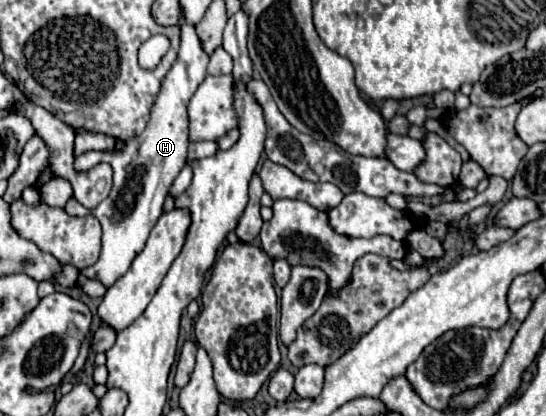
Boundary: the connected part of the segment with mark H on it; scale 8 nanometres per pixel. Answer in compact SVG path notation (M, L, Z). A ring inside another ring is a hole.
M180 16L180 50L178 60L172 64L168 74L162 80L162 88L156 96L154 108L150 112L150 122L146 130L136 140L122 140L120 150L90 150L76 158L76 168L86 170L98 162L108 162L114 168L114 186L106 200L102 200L92 214L102 224L102 252L94 266L84 268L80 274L94 278L110 288L118 278L122 278L132 260L142 252L146 238L158 218L164 212L164 200L170 192L170 186L178 172L186 166L188 150L188 102L194 96L196 88L206 78L208 56L200 48L200 40L192 24Z

